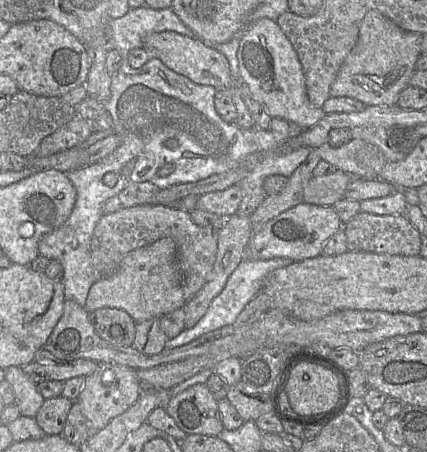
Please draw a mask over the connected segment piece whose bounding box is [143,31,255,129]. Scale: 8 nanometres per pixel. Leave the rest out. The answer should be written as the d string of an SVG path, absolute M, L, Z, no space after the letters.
M174 31L148 34L143 38L143 48L148 51L150 57L160 59L169 69L189 78L196 84L210 85L217 90L232 88L233 102L237 113L235 124L242 129L255 127L251 114L241 97L239 83L236 83L233 79L229 61L224 54L214 47L206 45L196 37L184 36Z

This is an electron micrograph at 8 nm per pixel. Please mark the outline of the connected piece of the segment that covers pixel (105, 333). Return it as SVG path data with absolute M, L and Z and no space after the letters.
M100 308L88 314L97 335L105 342L118 347L132 347L136 322L124 310Z

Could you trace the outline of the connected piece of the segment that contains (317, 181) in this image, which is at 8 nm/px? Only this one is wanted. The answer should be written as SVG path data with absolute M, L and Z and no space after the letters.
M339 169L331 174L313 176L304 189L303 202L319 206L333 206L344 197L344 192L350 182L350 176Z

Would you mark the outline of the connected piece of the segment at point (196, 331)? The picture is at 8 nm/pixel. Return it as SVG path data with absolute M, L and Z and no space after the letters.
M244 258L228 278L223 290L212 300L204 316L194 327L184 329L176 337L169 339L166 348L176 348L186 345L208 332L233 324L245 306L261 292L265 278L272 271L287 266L292 262L289 258L272 258L269 260Z

